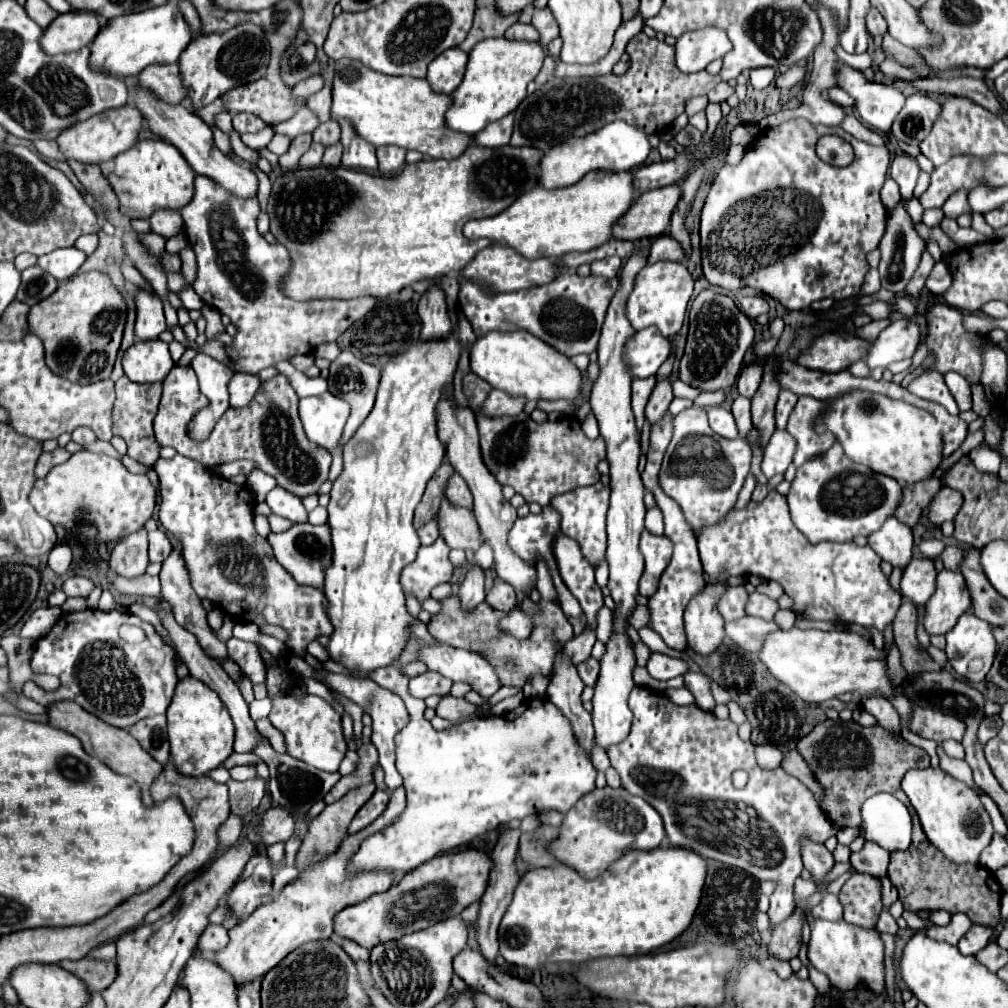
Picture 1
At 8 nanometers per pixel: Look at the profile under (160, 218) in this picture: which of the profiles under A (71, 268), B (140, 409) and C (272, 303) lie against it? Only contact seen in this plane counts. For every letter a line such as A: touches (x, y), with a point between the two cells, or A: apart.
A: apart
B: apart
C: touches (182, 220)

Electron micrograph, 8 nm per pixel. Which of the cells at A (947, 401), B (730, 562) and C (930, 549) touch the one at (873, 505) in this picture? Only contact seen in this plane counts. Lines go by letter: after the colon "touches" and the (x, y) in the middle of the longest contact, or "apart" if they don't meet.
A: apart
B: touches (805, 535)
C: apart

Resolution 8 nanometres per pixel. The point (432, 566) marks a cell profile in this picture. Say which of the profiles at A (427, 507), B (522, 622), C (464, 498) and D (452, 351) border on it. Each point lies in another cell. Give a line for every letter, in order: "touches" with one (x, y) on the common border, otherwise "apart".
A: apart
B: apart
C: apart
D: touches (403, 568)

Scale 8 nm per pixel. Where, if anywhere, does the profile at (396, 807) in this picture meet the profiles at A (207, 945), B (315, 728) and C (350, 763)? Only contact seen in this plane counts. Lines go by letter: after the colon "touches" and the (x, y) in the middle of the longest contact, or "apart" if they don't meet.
A: touches (222, 947)
B: apart
C: apart

